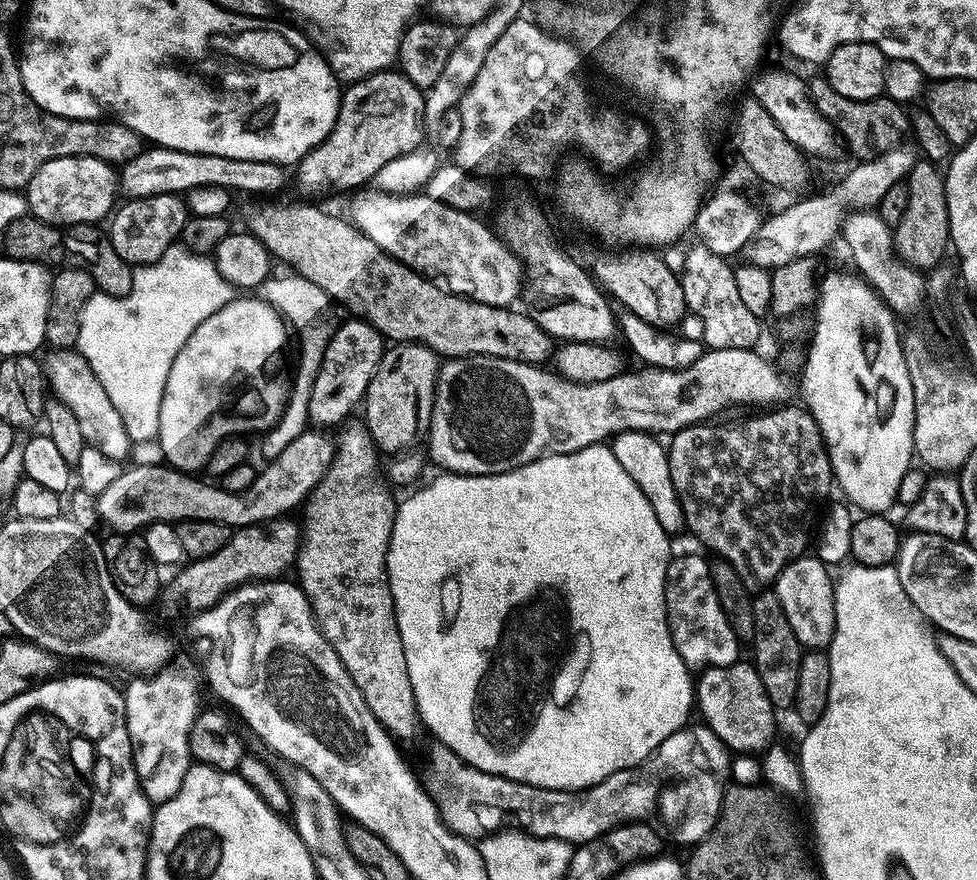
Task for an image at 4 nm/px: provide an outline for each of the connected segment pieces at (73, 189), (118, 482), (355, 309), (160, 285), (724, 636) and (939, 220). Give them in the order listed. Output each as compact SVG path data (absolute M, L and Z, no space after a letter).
M89 156L54 158L30 178L26 189L28 212L42 222L57 226L95 225L113 211L118 197L118 172L113 165Z
M307 430L302 433L286 450L283 450L282 454L267 461L263 465L265 468L261 467L257 471L255 482L241 492L227 492L219 483L209 482L207 479L199 480L201 478L199 475L182 472L164 462L158 465L132 464L120 471L118 478L114 478L114 483L106 486L106 490L102 490L102 494L96 497L96 515L103 523L105 520L112 527L111 531L116 534L136 534L152 523L163 521L218 522L225 524L229 530L235 530L248 528L251 524L264 524L267 520L279 520L292 514L296 507L297 511L307 501L309 494L316 489L318 482L322 482L326 470L332 465L334 444L331 439L327 440L324 436L327 435L320 430Z
M308 203L312 204L270 204L258 209L252 216L252 235L267 246L277 261L285 260L295 275L314 281L337 305L345 304L353 317L372 324L389 341L424 344L441 358L497 356L537 366L547 365L553 359L554 337L544 332L527 311L512 312L516 310L490 306L470 296L461 296L383 252L355 223L348 221L347 224L342 217L323 212L316 205L319 203Z
M183 246L170 247L166 250L166 254L162 254L162 258L158 258L158 262L137 267L132 274L130 294L111 296L110 293L99 290L92 293L92 297L86 302L86 306L80 315L80 333L78 334L76 348L86 358L86 362L90 362L90 370L94 370L94 374L98 374L98 382L102 382L102 387L106 390L110 402L114 402L114 410L118 410L118 414L122 414L122 422L126 426L126 434L129 441L157 439L158 414L162 406L162 394L166 390L166 374L170 374L170 366L174 362L178 350L182 350L186 338L190 338L190 334L194 334L194 330L198 330L198 326L202 322L206 322L206 318L210 318L210 314L222 310L222 306L226 306L232 299L234 299L233 286L230 282L226 282L226 278L222 278L222 274L218 274L215 259L208 256L200 256L197 252L189 252Z
M679 556L668 561L664 587L668 625L678 654L692 670L737 663L741 659L742 641L730 626L718 602L718 594L712 581L711 563L700 556Z
M927 158L917 159L916 165L910 170L907 178L908 201L906 202L906 214L902 214L902 222L894 226L892 242L895 252L900 260L909 267L917 270L932 268L944 256L944 251L949 251L950 237L948 234L948 207L946 206L946 194L944 193L944 172L933 161Z

